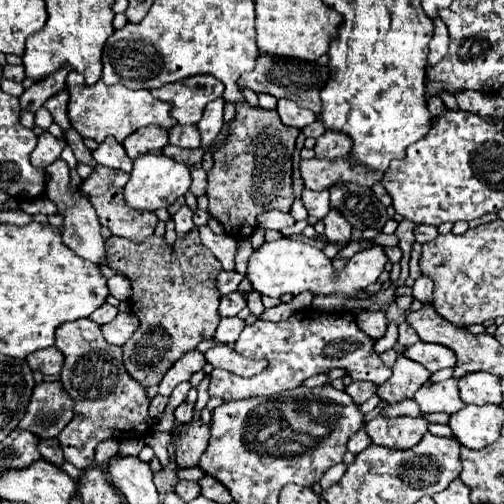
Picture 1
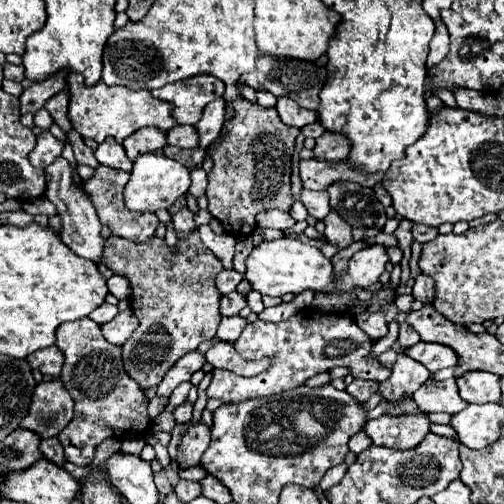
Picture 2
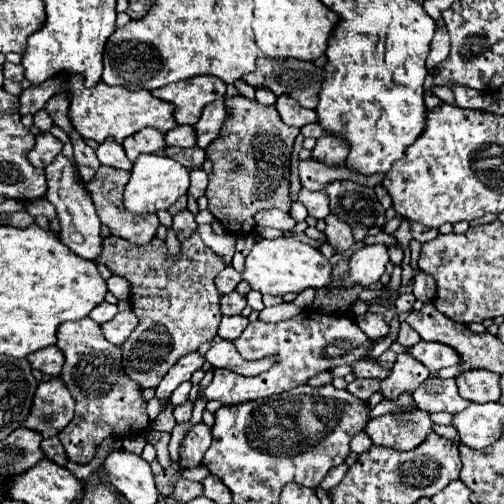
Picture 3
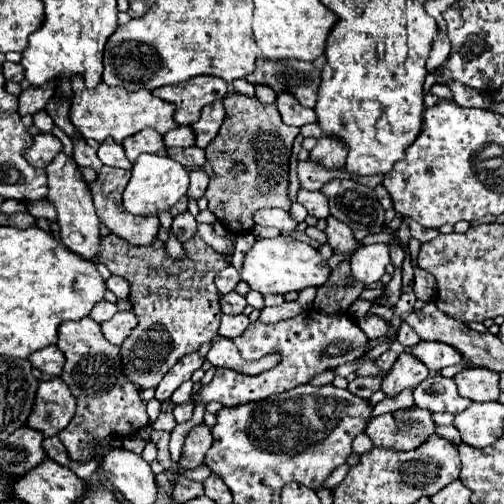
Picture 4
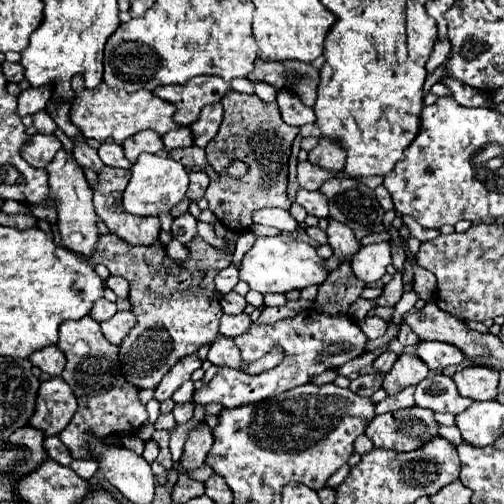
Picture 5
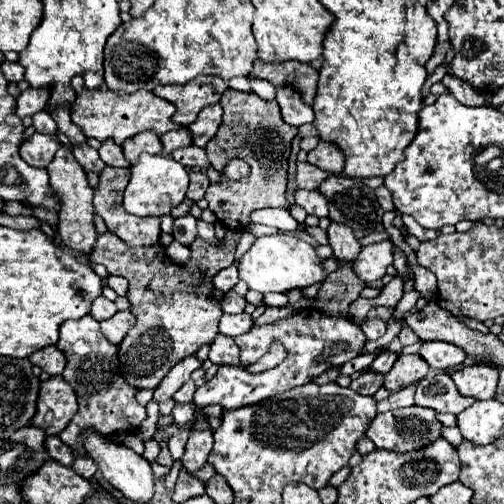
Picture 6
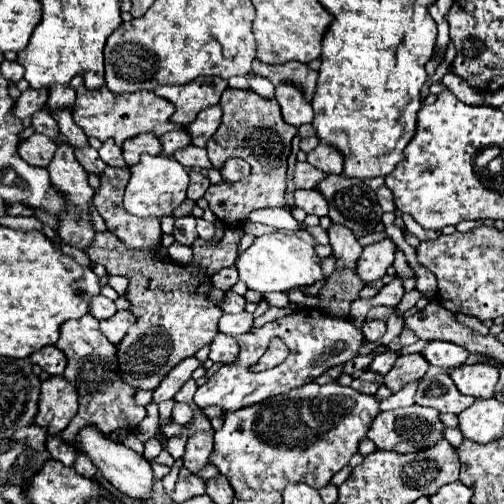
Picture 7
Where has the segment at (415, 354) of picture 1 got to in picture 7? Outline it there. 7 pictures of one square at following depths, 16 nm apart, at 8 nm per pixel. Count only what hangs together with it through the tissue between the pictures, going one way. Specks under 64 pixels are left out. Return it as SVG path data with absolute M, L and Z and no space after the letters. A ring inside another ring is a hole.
M428 342L428 346L422 350L422 354L430 364L446 366L446 368L460 366L470 356L470 352L466 348L460 348L456 344L448 344L448 342Z

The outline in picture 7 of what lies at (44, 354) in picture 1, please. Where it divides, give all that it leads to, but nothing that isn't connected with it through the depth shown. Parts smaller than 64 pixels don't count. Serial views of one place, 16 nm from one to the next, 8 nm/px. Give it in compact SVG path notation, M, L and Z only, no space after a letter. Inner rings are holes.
M46 346L40 352L34 352L30 356L30 360L38 366L42 366L42 370L46 370L50 376L62 374L66 368L66 356L64 352L60 352L56 346Z

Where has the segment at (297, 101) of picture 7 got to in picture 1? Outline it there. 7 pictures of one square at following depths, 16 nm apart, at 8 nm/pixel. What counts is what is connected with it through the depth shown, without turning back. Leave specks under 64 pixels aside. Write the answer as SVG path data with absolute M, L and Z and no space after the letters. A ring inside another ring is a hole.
M278 100L276 110L278 110L278 114L280 114L280 118L286 126L294 126L294 128L300 128L300 130L316 120L314 112L308 112L304 108L300 108L292 100Z

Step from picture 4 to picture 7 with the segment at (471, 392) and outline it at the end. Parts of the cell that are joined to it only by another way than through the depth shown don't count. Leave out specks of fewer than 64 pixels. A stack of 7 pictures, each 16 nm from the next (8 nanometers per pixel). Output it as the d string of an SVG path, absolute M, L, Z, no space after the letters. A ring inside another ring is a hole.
M462 364L452 368L450 378L462 394L474 398L492 398L498 382L498 368L490 364Z

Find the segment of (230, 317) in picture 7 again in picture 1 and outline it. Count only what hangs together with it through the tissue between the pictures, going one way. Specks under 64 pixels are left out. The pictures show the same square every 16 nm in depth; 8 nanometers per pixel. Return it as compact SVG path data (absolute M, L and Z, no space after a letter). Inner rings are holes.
M238 316L222 318L218 324L218 330L216 330L216 340L226 342L226 344L234 344L236 338L240 336L240 332L244 330L244 326L246 326L246 320L242 320Z

